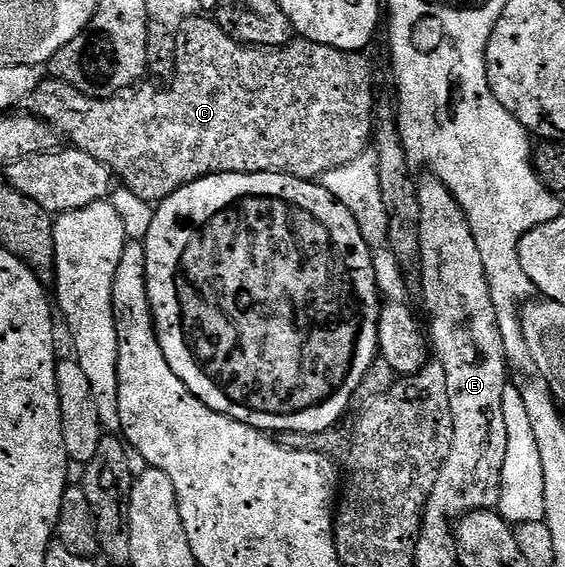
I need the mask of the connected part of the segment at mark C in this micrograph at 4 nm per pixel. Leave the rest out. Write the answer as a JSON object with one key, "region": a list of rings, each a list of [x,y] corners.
{"region":[[[198,16],[193,19],[185,27],[186,36],[184,32],[184,41],[180,46],[180,53],[177,55],[177,71],[174,74],[172,81],[169,83],[170,90],[142,90],[143,88],[135,89],[133,92],[127,93],[125,96],[111,96],[108,98],[94,98],[90,94],[85,94],[84,92],[72,88],[72,84],[67,82],[61,82],[59,78],[51,77],[49,80],[44,80],[38,85],[38,91],[34,93],[32,99],[32,110],[37,117],[41,118],[43,121],[50,123],[57,131],[68,134],[71,138],[73,145],[79,150],[88,152],[92,156],[99,158],[103,164],[110,167],[114,171],[115,175],[120,177],[120,182],[127,186],[136,197],[142,202],[151,202],[151,204],[157,204],[162,202],[168,196],[172,196],[172,192],[176,192],[180,188],[184,188],[188,184],[192,184],[196,180],[201,178],[207,178],[210,174],[281,174],[283,172],[290,174],[294,178],[305,178],[307,180],[318,180],[321,179],[322,175],[332,172],[336,168],[348,165],[349,162],[357,162],[363,157],[362,153],[366,149],[371,149],[372,139],[376,134],[376,113],[374,114],[374,66],[365,57],[367,56],[362,52],[355,52],[352,50],[337,50],[332,48],[328,44],[316,44],[309,40],[292,40],[286,46],[280,46],[277,48],[263,48],[261,46],[251,46],[237,38],[234,37],[231,31],[225,30],[222,27],[221,22],[215,20],[210,16]]]}

